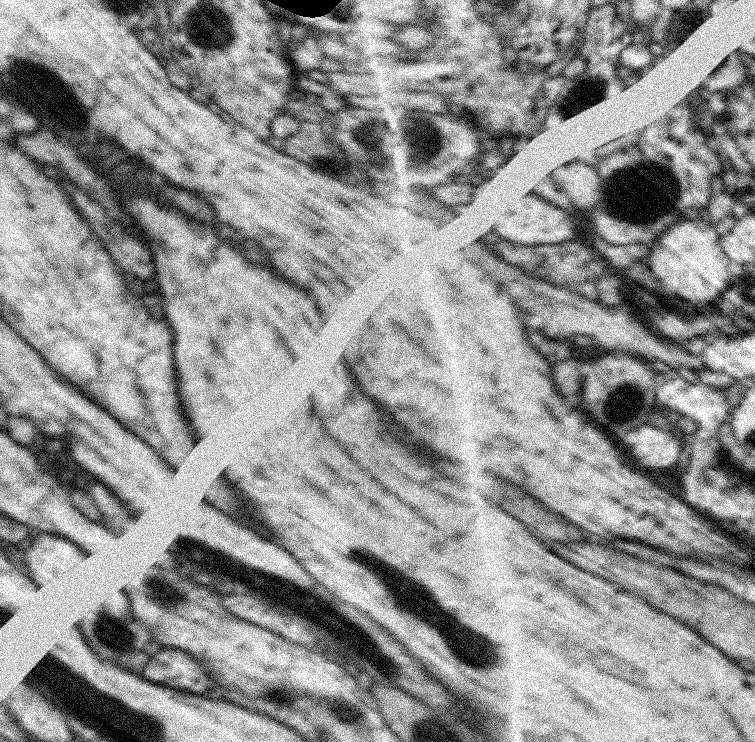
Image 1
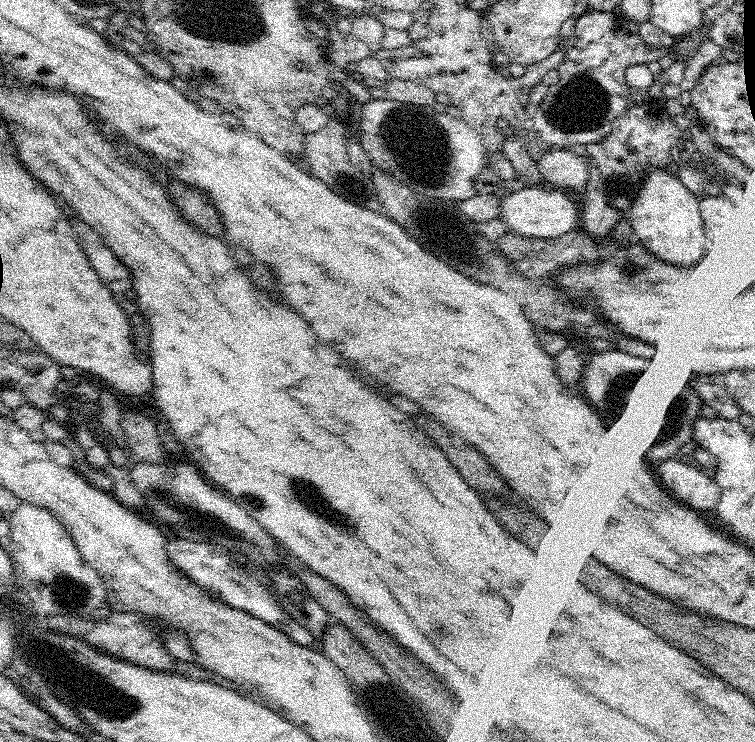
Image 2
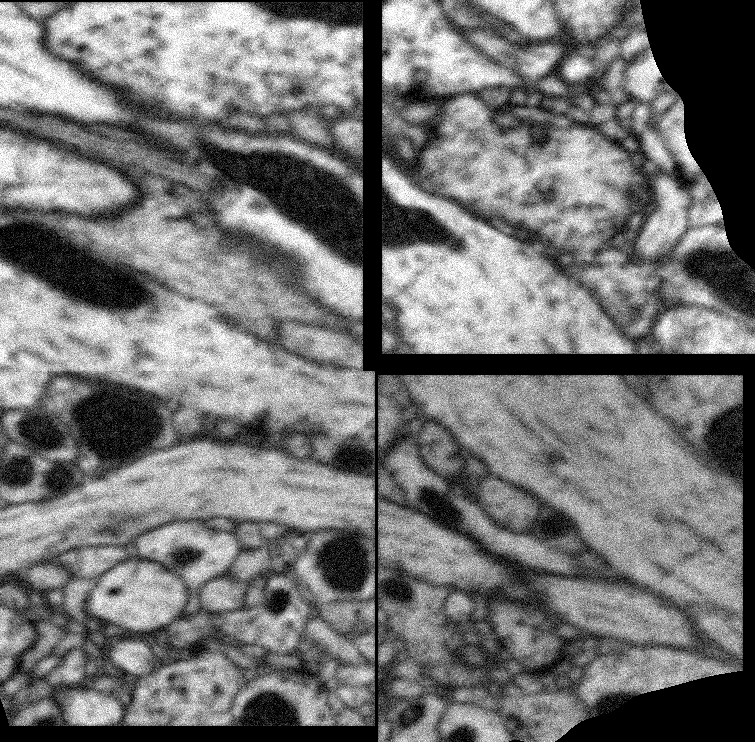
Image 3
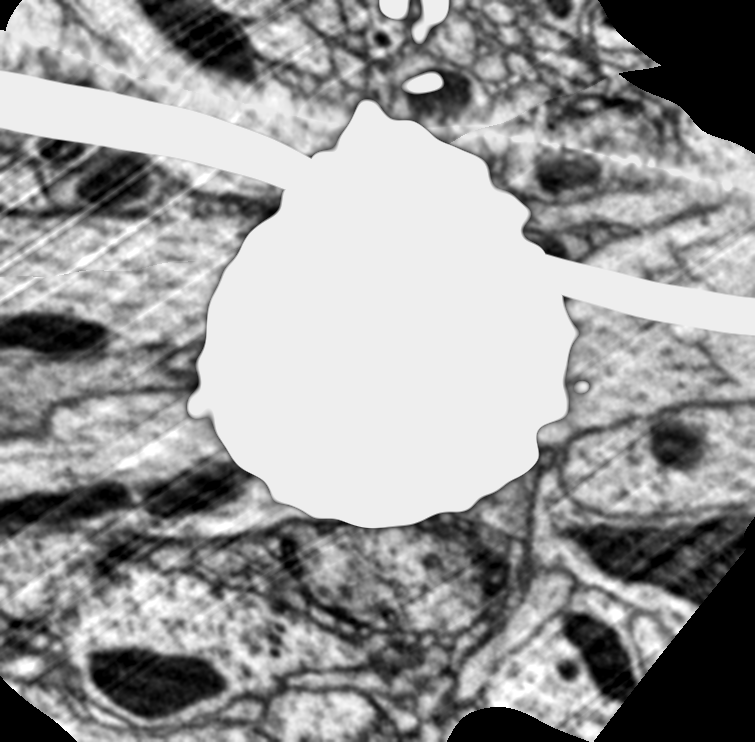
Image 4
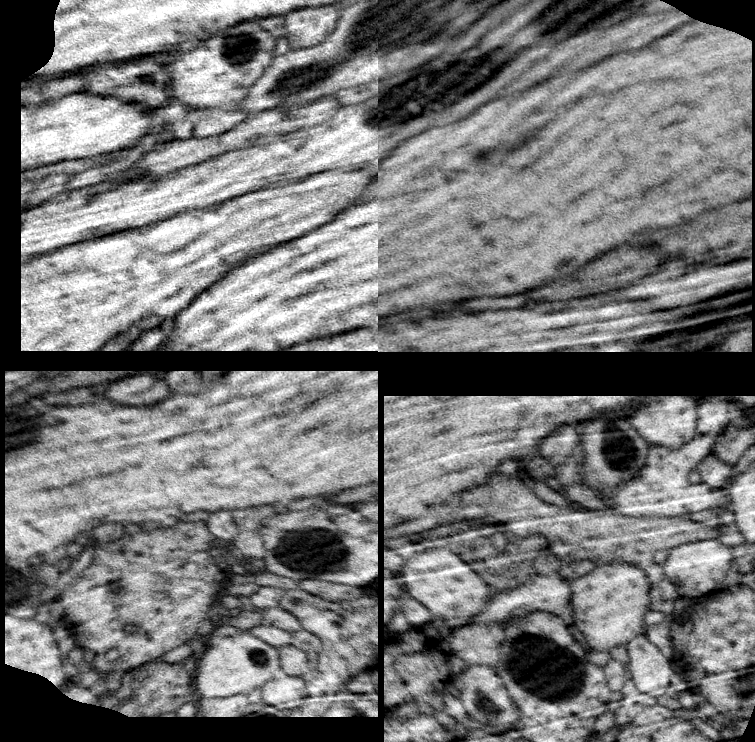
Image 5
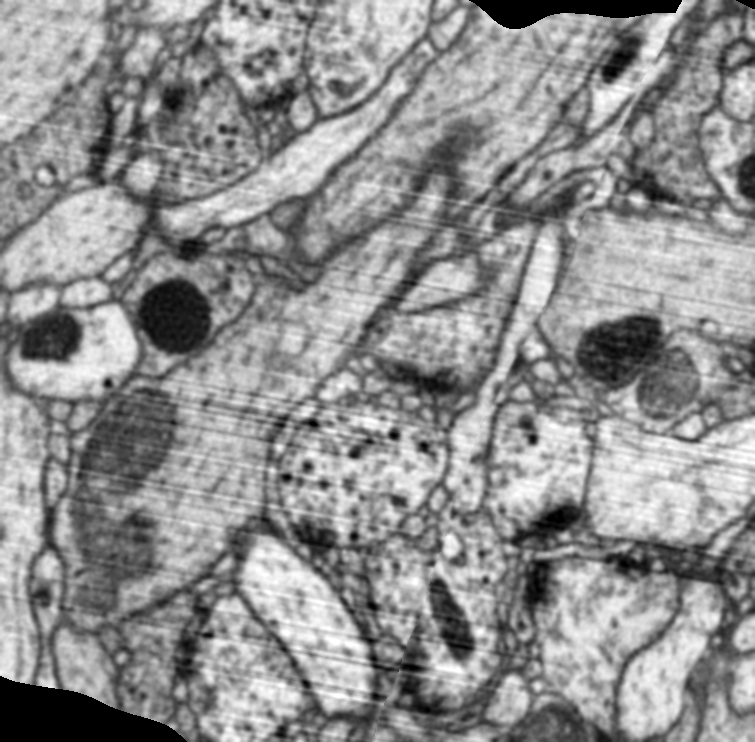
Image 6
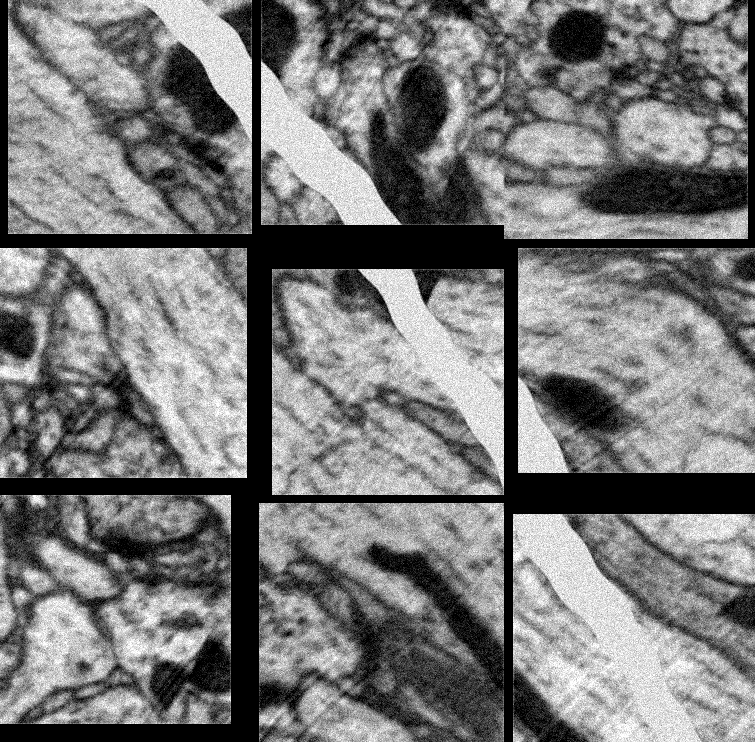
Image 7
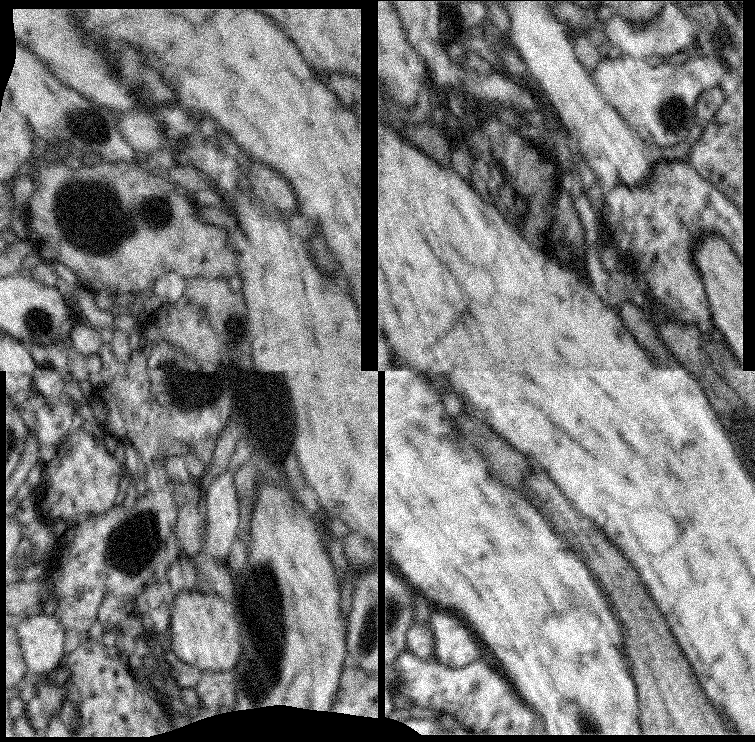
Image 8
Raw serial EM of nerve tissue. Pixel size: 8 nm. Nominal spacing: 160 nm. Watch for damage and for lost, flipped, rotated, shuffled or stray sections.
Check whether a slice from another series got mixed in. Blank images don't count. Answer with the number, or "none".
6

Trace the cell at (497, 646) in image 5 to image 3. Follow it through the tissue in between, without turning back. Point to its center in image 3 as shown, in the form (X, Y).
(219, 595)

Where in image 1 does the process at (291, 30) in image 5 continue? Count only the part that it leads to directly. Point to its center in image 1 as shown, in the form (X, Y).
(172, 667)

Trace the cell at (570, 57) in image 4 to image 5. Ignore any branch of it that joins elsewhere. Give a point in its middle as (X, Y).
(353, 636)

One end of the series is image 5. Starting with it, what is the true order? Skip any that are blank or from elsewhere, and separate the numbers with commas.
5, 1, 2, 8, 7, 4, 3

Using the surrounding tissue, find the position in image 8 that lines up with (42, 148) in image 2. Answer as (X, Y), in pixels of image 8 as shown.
(258, 52)

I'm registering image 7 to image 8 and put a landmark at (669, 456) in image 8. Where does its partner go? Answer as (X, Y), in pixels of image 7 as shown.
(455, 573)

